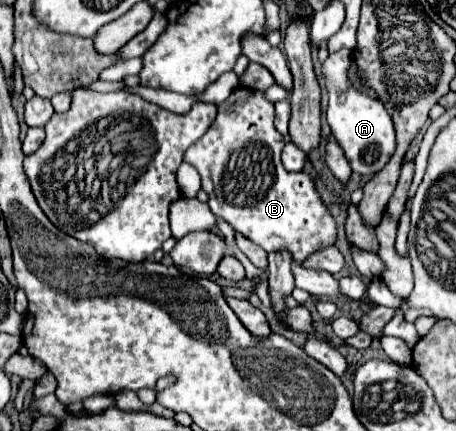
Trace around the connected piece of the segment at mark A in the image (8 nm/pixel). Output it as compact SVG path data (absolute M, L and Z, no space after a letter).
M350 50L334 52L322 62L322 76L326 82L326 90L330 94L328 124L332 128L332 134L336 134L336 138L350 162L350 168L358 174L376 174L388 164L388 160L392 158L392 154L396 150L394 122L380 100L374 100L374 98L358 92L352 86L352 82L348 80L348 66L352 62L353 55Z

